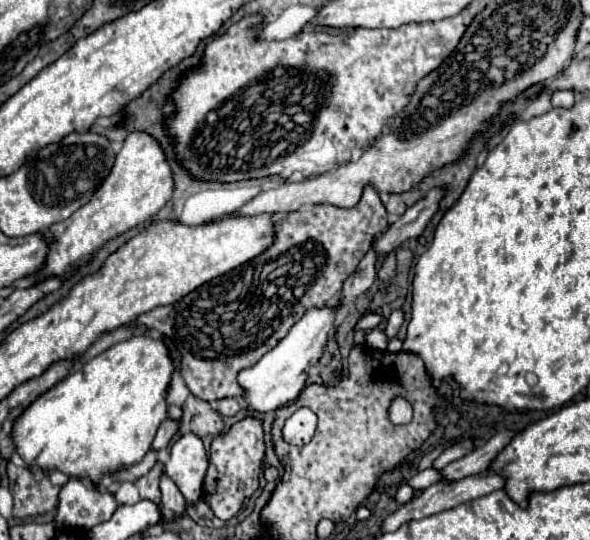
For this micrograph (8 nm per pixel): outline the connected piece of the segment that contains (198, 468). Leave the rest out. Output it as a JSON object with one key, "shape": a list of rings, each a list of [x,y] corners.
{"shape":[[[188,432],[180,436],[170,450],[170,460],[164,466],[164,472],[176,482],[182,490],[186,502],[196,502],[202,498],[202,482],[208,468],[208,456],[200,436]]]}

